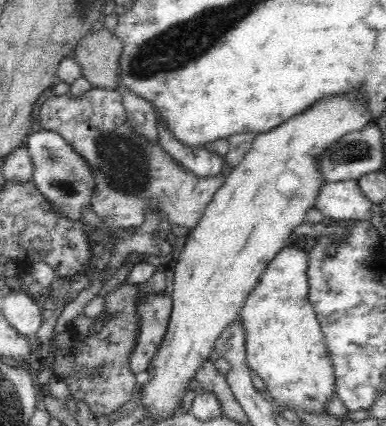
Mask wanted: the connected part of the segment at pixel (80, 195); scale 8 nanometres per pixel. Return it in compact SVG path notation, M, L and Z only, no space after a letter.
M50 130L30 133L25 144L34 166L32 181L40 194L46 197L46 201L58 213L74 221L82 220L82 207L91 206L94 188L92 171L86 160L82 159L58 133Z

